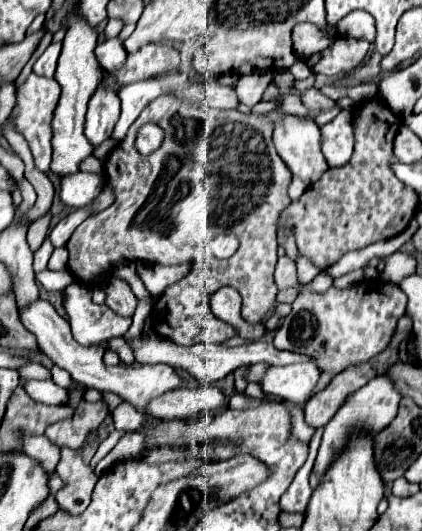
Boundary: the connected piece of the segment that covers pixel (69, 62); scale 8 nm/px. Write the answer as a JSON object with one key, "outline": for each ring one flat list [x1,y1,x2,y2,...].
{"outline":[[74,18,66,32,62,54,60,54,58,68,56,68,56,82,62,88,62,96,60,96,58,108,54,112,54,122,52,122,54,156,52,156,50,170,54,174,78,172,78,164,86,156,90,156,94,150,94,146,84,136,84,114,86,114,86,104,88,104,92,92,96,90,96,84,100,82,100,64,94,54,96,46,98,46,98,34,94,32,94,28,90,28,84,20]]}

